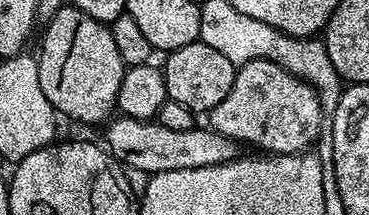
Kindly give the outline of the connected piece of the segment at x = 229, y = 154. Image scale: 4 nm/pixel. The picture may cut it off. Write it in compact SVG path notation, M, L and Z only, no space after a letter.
M115 116L106 123L106 149L112 158L123 166L141 168L149 175L177 172L177 168L209 168L230 162L241 154L240 143L229 136L221 136L210 128L196 128L180 132L165 128L157 120L142 122L136 118Z

